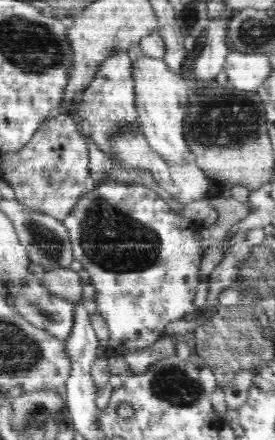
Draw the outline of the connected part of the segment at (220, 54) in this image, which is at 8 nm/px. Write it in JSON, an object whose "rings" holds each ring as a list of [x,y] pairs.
{"rings":[[[216,18],[208,22],[206,44],[196,57],[192,70],[196,81],[210,82],[224,70],[224,64],[226,64],[226,58],[231,49],[227,44],[228,22],[228,18]]]}

